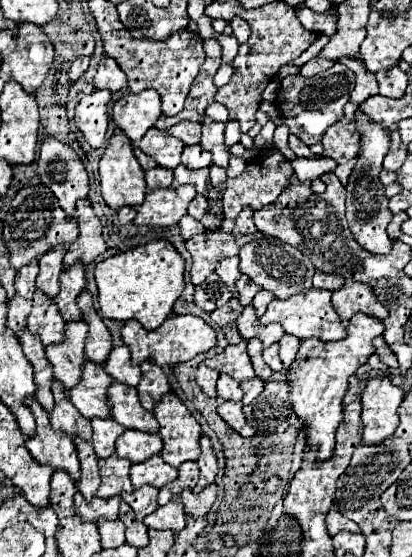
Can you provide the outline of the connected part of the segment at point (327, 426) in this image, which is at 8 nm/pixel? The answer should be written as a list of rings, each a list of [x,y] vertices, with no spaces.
[[[357,313],[349,321],[349,335],[337,343],[323,343],[319,339],[301,341],[297,361],[287,371],[289,401],[295,415],[303,421],[303,435],[307,447],[317,447],[317,461],[333,457],[335,431],[343,417],[343,395],[347,391],[347,379],[357,371],[359,365],[375,353],[373,337],[383,333],[383,323],[375,317]]]

